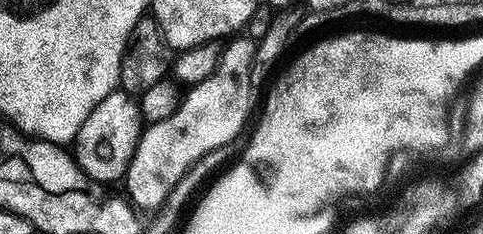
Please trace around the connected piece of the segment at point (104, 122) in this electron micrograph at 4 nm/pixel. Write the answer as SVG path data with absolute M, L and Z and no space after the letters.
M123 91L106 95L106 99L86 115L82 127L76 132L74 161L91 181L119 182L141 132L142 121L133 98Z

